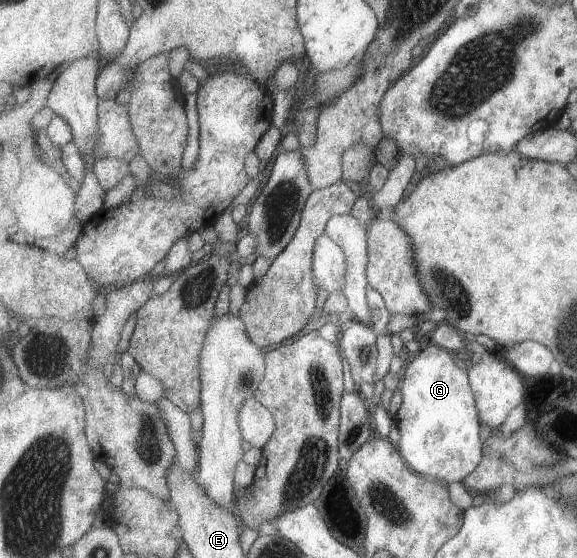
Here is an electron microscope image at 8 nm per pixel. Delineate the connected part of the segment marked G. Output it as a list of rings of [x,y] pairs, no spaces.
[[[429,343],[407,366],[400,390],[403,402],[396,414],[400,432],[397,446],[403,458],[410,464],[412,470],[431,479],[446,484],[464,481],[477,470],[484,455],[482,436],[480,436],[481,419],[475,391],[469,380],[469,372],[456,366],[448,350]]]

